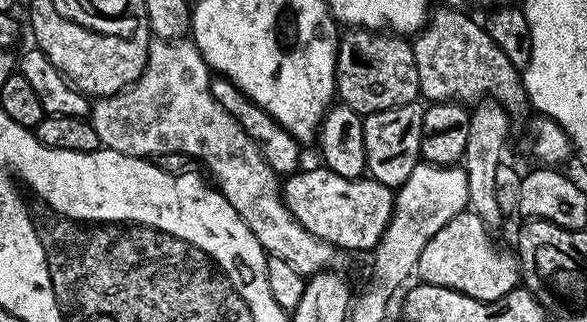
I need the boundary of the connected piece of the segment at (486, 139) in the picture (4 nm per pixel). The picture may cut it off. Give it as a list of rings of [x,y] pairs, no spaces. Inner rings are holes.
[[[482,99],[469,112],[467,125],[467,149],[463,166],[467,177],[468,210],[485,222],[486,227],[496,229],[503,222],[499,201],[495,198],[495,173],[503,161],[501,150],[509,139],[511,116],[495,99]]]

